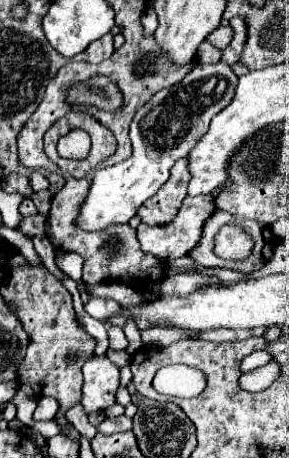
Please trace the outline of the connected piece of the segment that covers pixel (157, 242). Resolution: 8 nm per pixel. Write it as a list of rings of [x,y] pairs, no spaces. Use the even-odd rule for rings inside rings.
[[[206,195],[188,196],[182,202],[182,208],[178,212],[178,216],[164,226],[138,226],[138,242],[144,254],[150,254],[154,258],[158,258],[160,262],[172,262],[176,258],[186,256],[200,240],[202,236],[202,226],[208,220],[208,216],[214,212],[214,198],[208,198]]]

